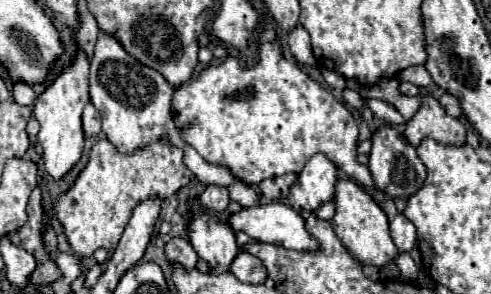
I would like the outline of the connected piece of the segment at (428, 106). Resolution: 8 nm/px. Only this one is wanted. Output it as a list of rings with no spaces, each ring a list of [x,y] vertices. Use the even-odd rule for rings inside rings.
[[[420,94],[422,102],[418,112],[406,122],[404,136],[412,146],[418,146],[422,138],[430,136],[442,144],[464,144],[466,128],[458,118],[444,112],[440,102],[432,94]]]

